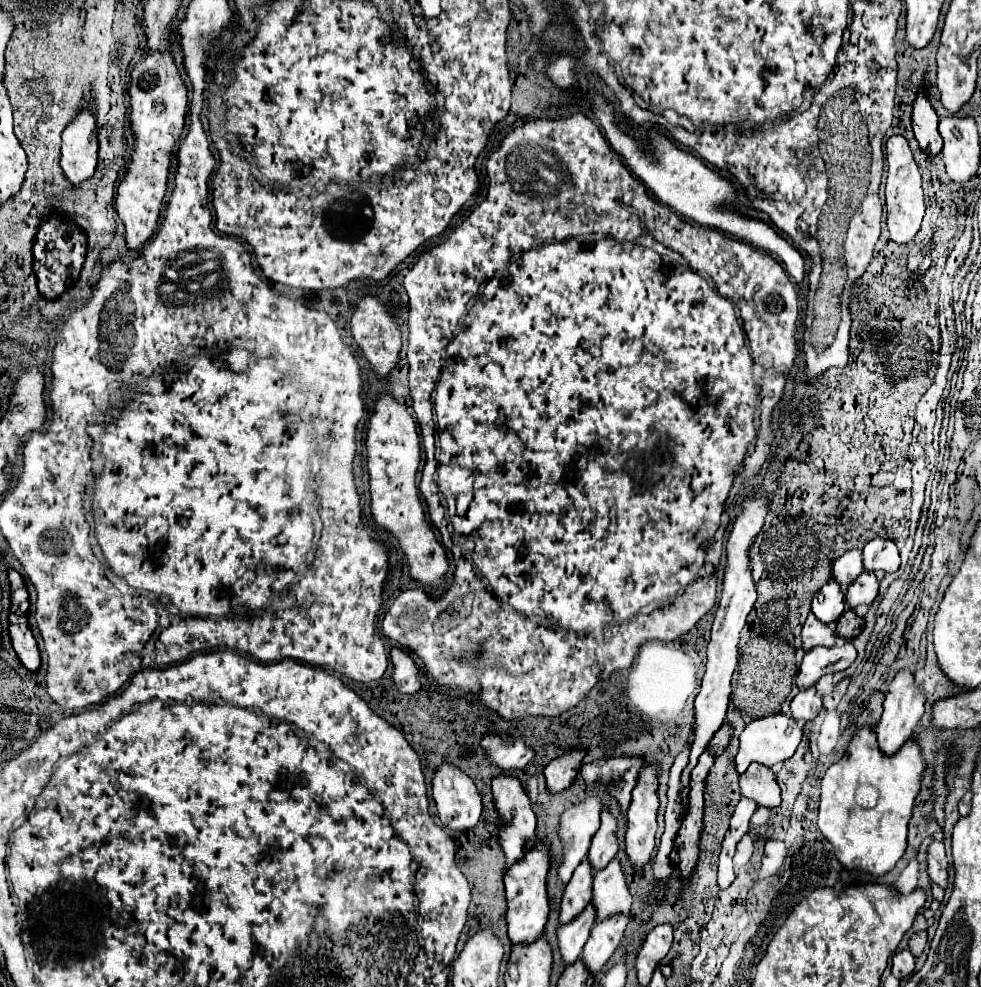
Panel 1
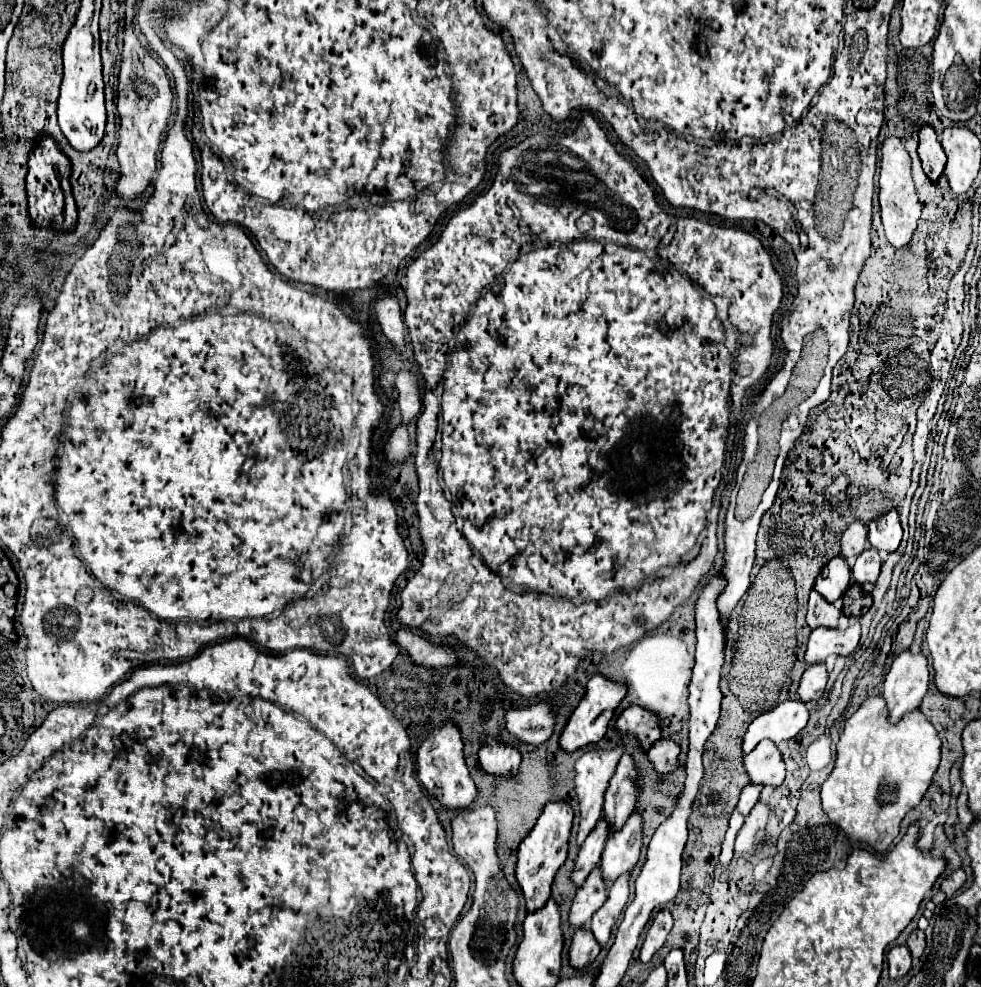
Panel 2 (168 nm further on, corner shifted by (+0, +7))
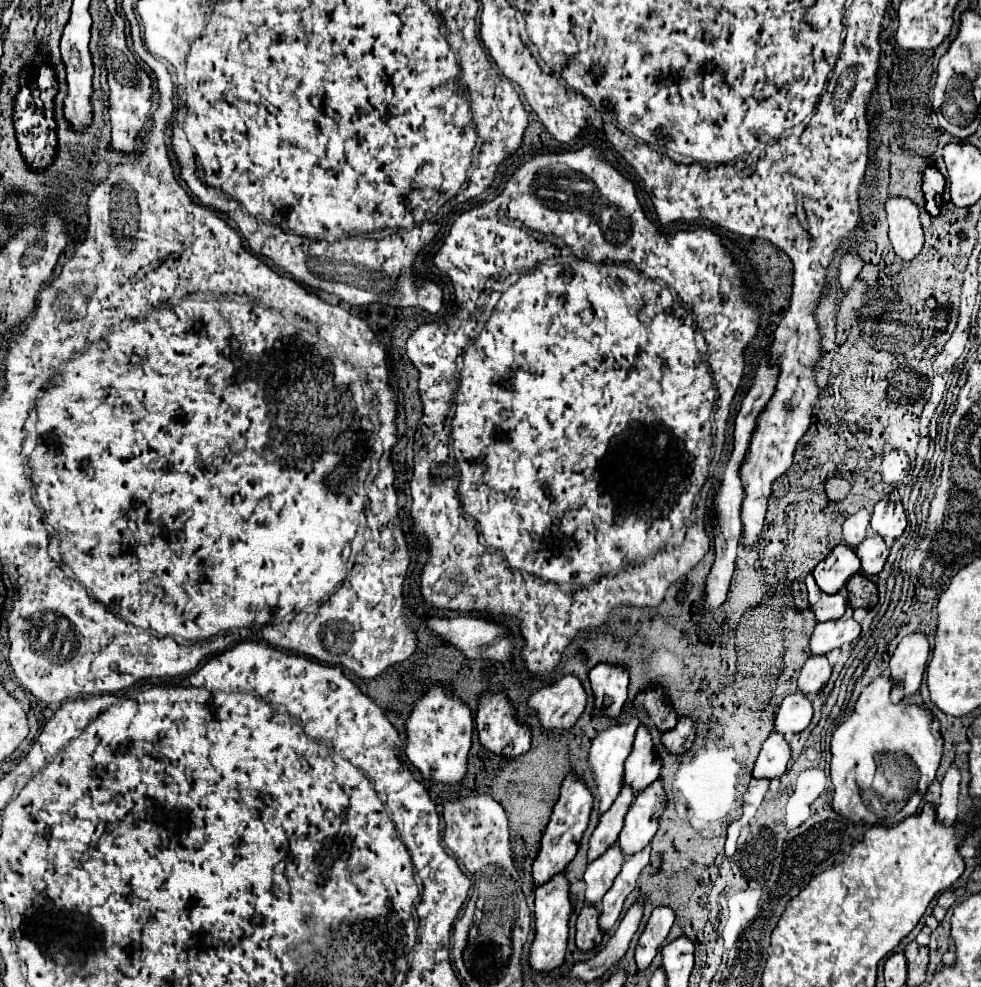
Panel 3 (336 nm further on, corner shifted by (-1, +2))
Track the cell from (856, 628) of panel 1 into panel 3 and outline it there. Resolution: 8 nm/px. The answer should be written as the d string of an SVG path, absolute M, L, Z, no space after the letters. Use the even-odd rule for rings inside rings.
M856 573L848 585L848 605L852 609L872 609L876 603L878 603L878 589L876 589L876 583L872 583L870 579L862 577L860 573Z

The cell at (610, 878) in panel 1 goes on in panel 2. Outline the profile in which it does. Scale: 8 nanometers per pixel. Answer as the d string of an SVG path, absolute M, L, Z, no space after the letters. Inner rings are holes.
M633 810L629 820L607 838L603 856L601 856L601 870L607 882L613 882L617 876L633 870L639 860L641 844L643 844L643 818L639 810Z

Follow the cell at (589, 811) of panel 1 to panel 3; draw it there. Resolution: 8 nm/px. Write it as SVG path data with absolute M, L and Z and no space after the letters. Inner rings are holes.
M628 719L628 721L620 723L620 725L614 725L614 727L602 731L592 741L592 747L590 747L590 753L588 753L588 765L590 765L590 771L594 775L594 783L596 783L598 797L600 797L600 805L598 805L600 815L610 809L610 805L614 803L614 799L618 797L618 793L622 789L622 769L624 769L626 757L632 751L632 741L634 741L638 725L640 725L638 719Z

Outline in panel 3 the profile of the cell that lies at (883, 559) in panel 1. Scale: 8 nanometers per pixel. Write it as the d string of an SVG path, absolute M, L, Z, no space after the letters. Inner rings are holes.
M892 491L882 499L872 513L872 529L884 539L884 541L896 541L900 539L902 531L906 527L906 515L902 509L902 501L898 491Z

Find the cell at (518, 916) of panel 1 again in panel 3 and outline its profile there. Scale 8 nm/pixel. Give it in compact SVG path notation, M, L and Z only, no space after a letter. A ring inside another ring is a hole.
M568 775L566 781L562 781L560 799L554 805L554 811L550 815L550 821L548 821L548 825L544 829L544 835L542 835L542 841L540 841L538 855L536 855L534 863L532 863L534 889L544 885L546 881L550 881L560 871L564 871L566 865L574 859L574 855L578 851L578 839L582 837L582 833L588 827L590 809L592 809L592 795L590 795L588 787L576 775Z

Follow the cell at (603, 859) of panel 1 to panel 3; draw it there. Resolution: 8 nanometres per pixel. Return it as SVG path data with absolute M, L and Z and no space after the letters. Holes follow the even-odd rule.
M644 725L638 727L632 753L624 763L622 783L630 785L634 793L642 793L646 785L654 783L660 777L660 759L654 755L654 745L648 729Z

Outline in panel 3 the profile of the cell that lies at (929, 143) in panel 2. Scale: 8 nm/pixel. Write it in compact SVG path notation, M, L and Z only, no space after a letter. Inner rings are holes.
M934 163L924 169L922 191L924 191L924 199L926 199L926 211L936 217L940 213L940 205L942 205L944 175L940 173L940 169Z

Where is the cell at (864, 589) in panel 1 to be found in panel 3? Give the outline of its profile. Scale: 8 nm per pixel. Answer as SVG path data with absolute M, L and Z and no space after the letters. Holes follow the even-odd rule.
M870 535L858 549L856 549L856 555L862 563L862 573L870 579L874 579L884 563L886 563L886 557L888 557L888 547L886 543L882 541L882 537L876 537L876 535Z

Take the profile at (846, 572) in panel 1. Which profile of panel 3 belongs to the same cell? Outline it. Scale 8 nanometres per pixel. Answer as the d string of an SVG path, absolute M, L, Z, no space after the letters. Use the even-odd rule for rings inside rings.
M860 509L858 513L850 515L844 521L844 533L842 533L844 545L856 549L866 539L868 533L870 533L870 511Z

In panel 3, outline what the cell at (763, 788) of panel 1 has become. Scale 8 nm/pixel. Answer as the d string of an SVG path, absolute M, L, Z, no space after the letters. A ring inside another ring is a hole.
M774 733L764 741L752 775L758 777L758 779L760 777L778 779L778 777L784 775L788 759L790 759L790 747L788 747L786 739L778 733Z

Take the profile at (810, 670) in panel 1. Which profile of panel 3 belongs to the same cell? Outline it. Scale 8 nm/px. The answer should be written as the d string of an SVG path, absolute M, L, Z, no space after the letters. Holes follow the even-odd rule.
M854 619L818 623L810 637L810 651L812 655L826 655L832 649L850 645L858 635L860 635L860 625Z

